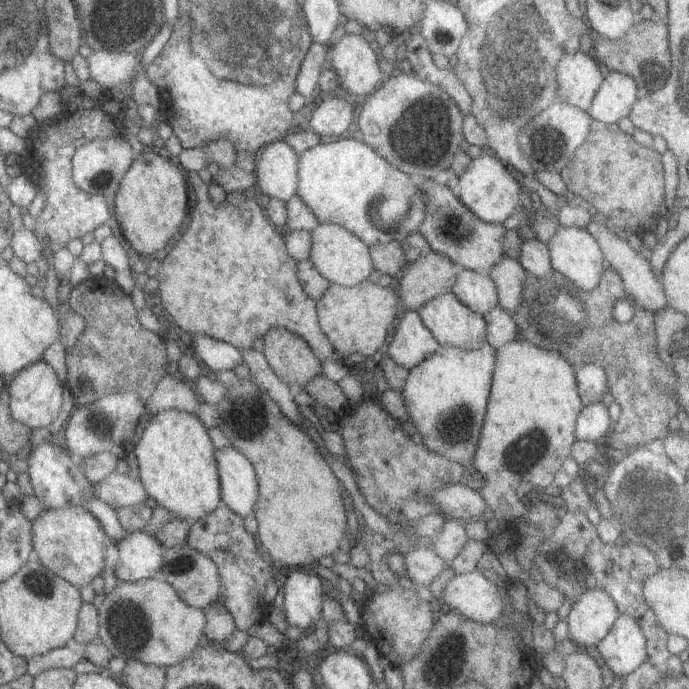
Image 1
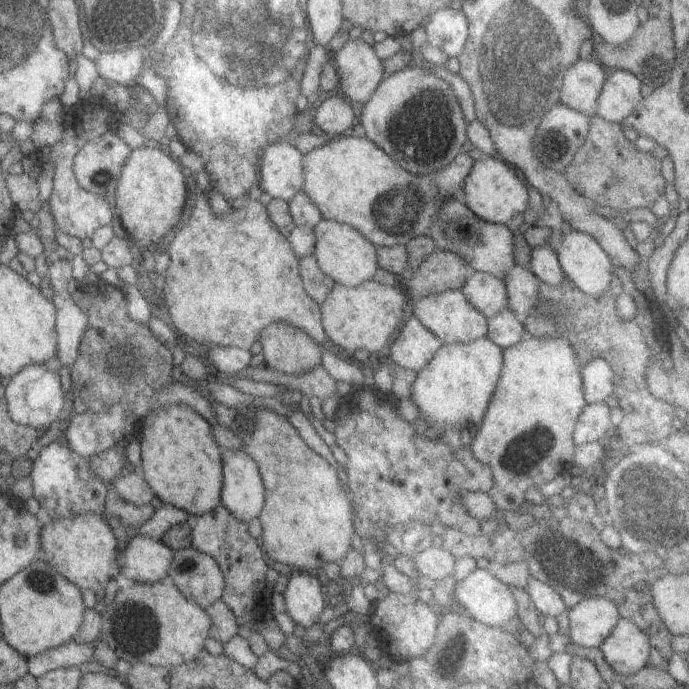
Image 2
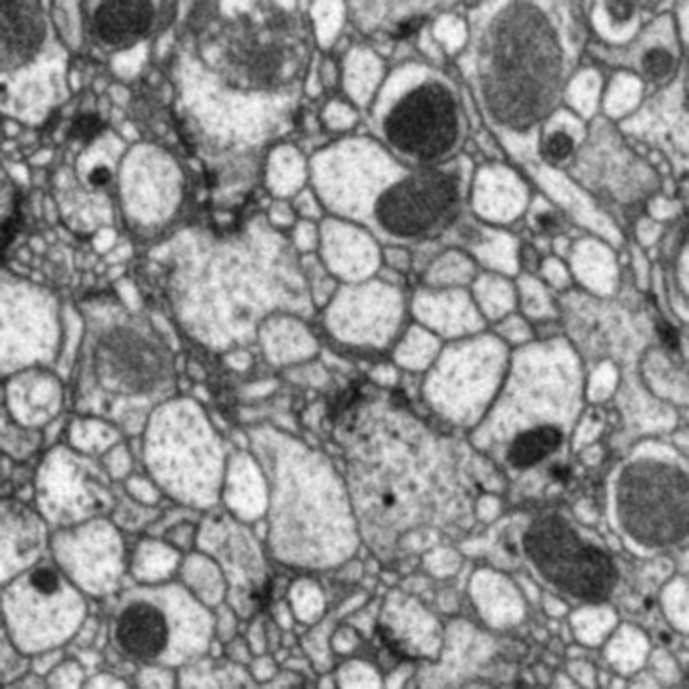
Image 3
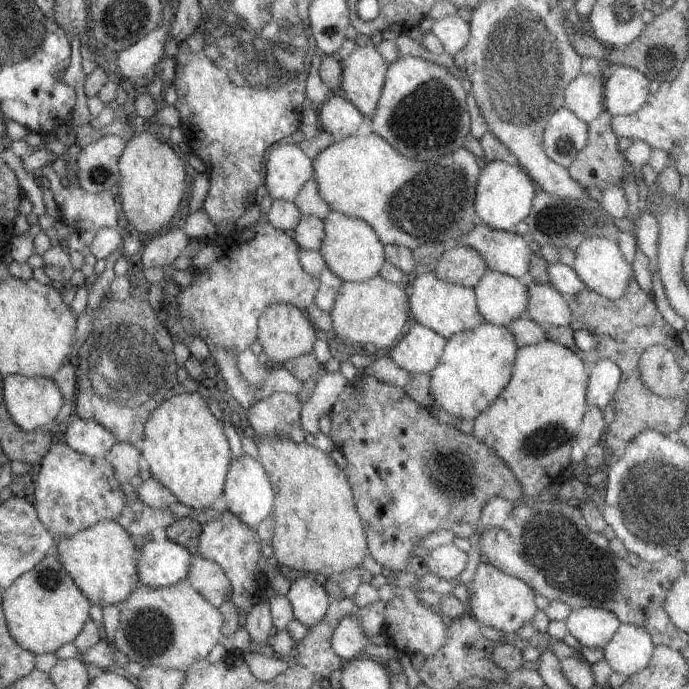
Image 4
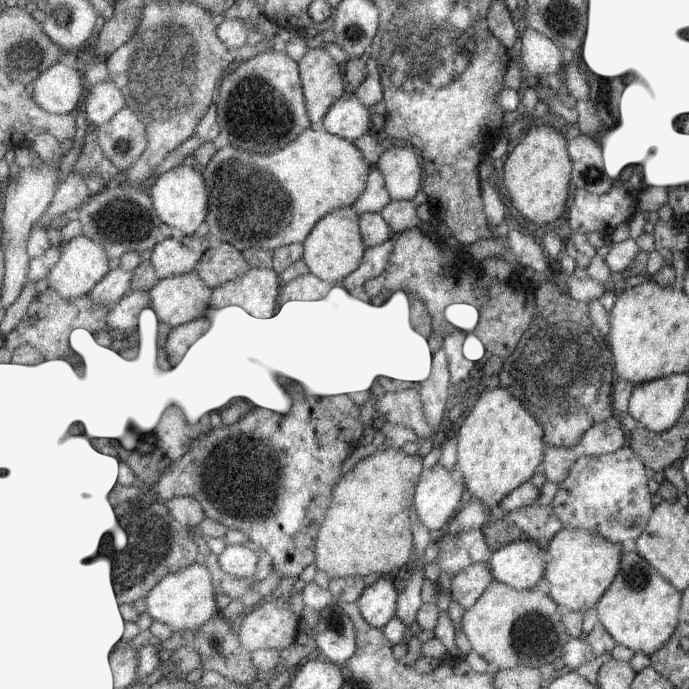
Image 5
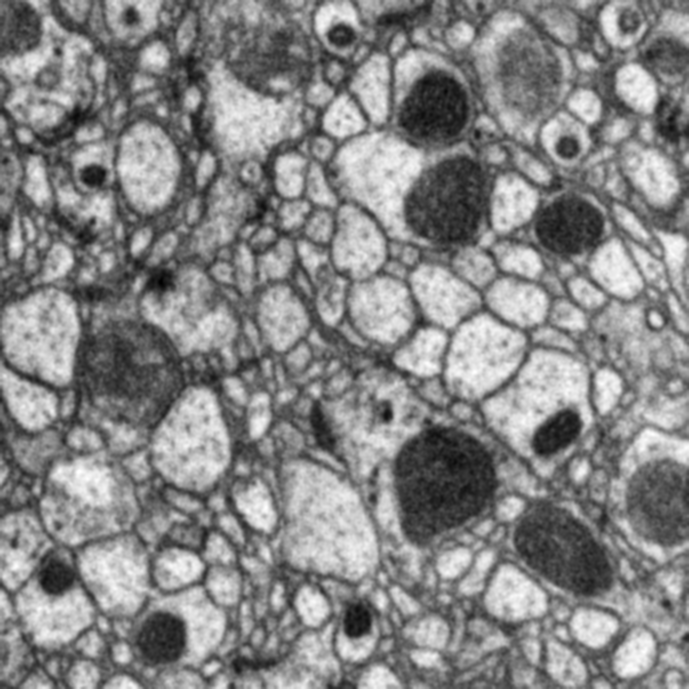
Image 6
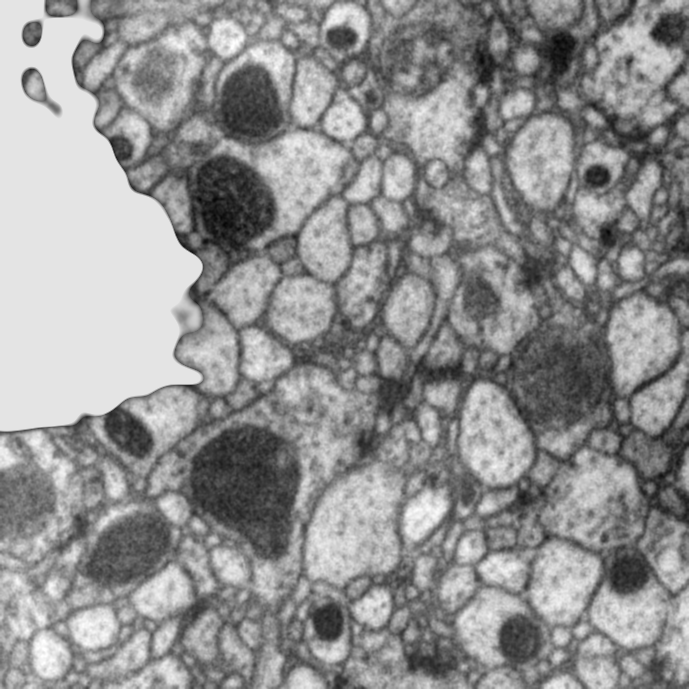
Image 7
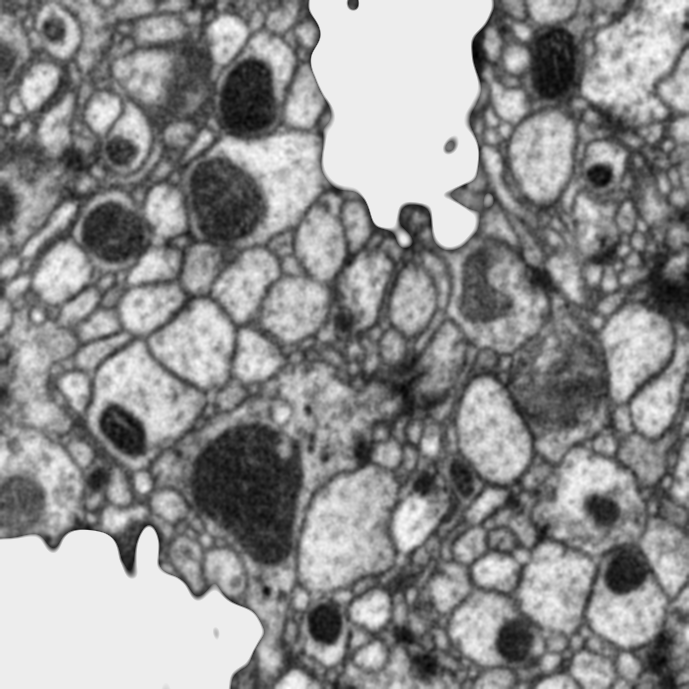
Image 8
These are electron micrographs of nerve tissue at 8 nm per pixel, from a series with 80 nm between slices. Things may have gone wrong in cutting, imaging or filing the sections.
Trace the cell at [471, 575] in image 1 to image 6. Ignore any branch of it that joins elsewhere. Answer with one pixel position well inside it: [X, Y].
[509, 597]

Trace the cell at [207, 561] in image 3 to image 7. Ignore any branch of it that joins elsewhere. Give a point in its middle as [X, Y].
[458, 584]

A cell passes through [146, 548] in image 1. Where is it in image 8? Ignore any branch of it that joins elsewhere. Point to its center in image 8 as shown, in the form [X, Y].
[496, 571]

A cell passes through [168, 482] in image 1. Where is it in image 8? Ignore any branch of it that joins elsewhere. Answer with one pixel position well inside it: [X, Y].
[491, 431]

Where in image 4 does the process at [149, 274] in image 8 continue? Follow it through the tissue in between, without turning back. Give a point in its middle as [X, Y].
[502, 253]

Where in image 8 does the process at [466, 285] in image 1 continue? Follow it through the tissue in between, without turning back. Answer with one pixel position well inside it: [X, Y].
[145, 309]

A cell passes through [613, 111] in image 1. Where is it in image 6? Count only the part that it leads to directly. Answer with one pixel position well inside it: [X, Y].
[631, 85]

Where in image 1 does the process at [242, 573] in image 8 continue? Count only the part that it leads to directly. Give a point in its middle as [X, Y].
[422, 566]

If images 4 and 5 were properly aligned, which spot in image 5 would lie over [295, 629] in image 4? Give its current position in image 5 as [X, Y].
[393, 629]

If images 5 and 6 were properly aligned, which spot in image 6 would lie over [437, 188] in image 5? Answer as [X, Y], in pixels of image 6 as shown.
[251, 188]

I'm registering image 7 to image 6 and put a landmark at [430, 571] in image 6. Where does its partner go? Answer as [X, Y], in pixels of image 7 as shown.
[258, 571]

